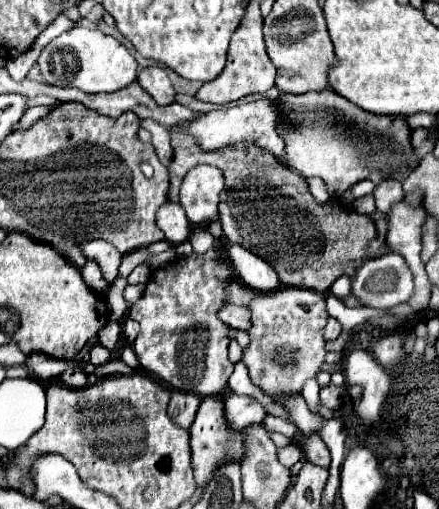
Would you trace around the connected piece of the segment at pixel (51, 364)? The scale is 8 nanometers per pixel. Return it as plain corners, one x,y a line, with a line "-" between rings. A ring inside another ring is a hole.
33,353
33,355
29,355
27,361
25,361
25,367
31,371
31,375
35,375
35,377
41,379
41,381
59,377
61,373
65,373
65,371
71,369
71,367
95,369
95,367
93,367
91,363
87,363
87,361
59,361
59,359
53,359
53,357
49,357
49,355
43,355
43,353

